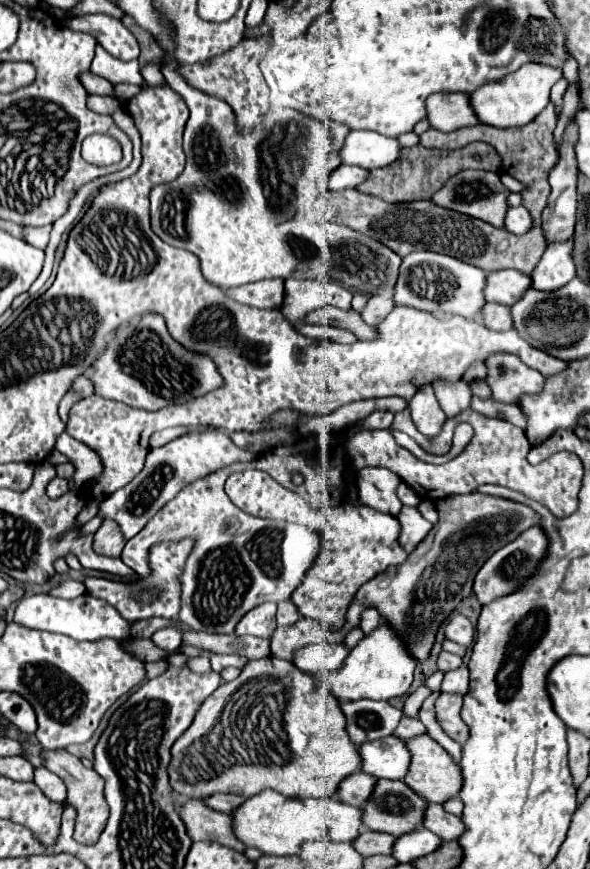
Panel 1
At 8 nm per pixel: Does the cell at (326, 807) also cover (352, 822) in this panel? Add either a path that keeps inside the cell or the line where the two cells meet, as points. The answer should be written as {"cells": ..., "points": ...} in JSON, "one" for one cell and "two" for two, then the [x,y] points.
{"cells":"one","points":[[339,810]]}

